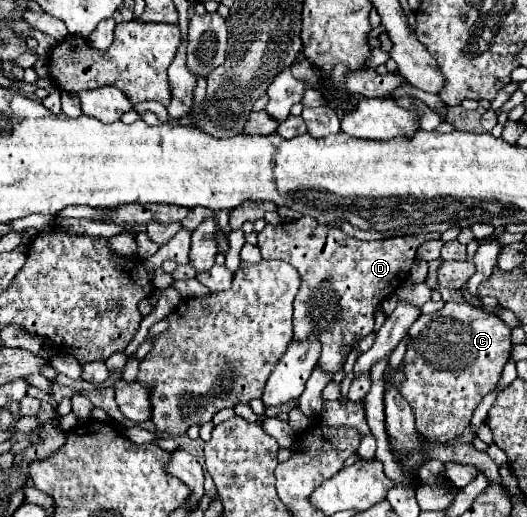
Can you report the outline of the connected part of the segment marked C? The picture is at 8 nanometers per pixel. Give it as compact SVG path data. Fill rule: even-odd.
M447 302L437 314L421 314L409 328L407 352L403 358L405 382L401 384L401 396L409 402L417 432L431 442L451 442L463 434L469 426L473 410L479 406L485 394L489 394L503 372L505 362L511 356L511 330L497 316L473 308L469 302Z

